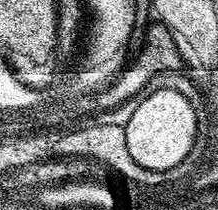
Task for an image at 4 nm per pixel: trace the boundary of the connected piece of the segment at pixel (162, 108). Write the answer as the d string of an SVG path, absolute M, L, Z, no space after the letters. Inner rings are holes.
M174 88L151 89L150 96L143 100L124 127L132 159L151 170L174 169L191 152L197 134L195 112L185 95Z

